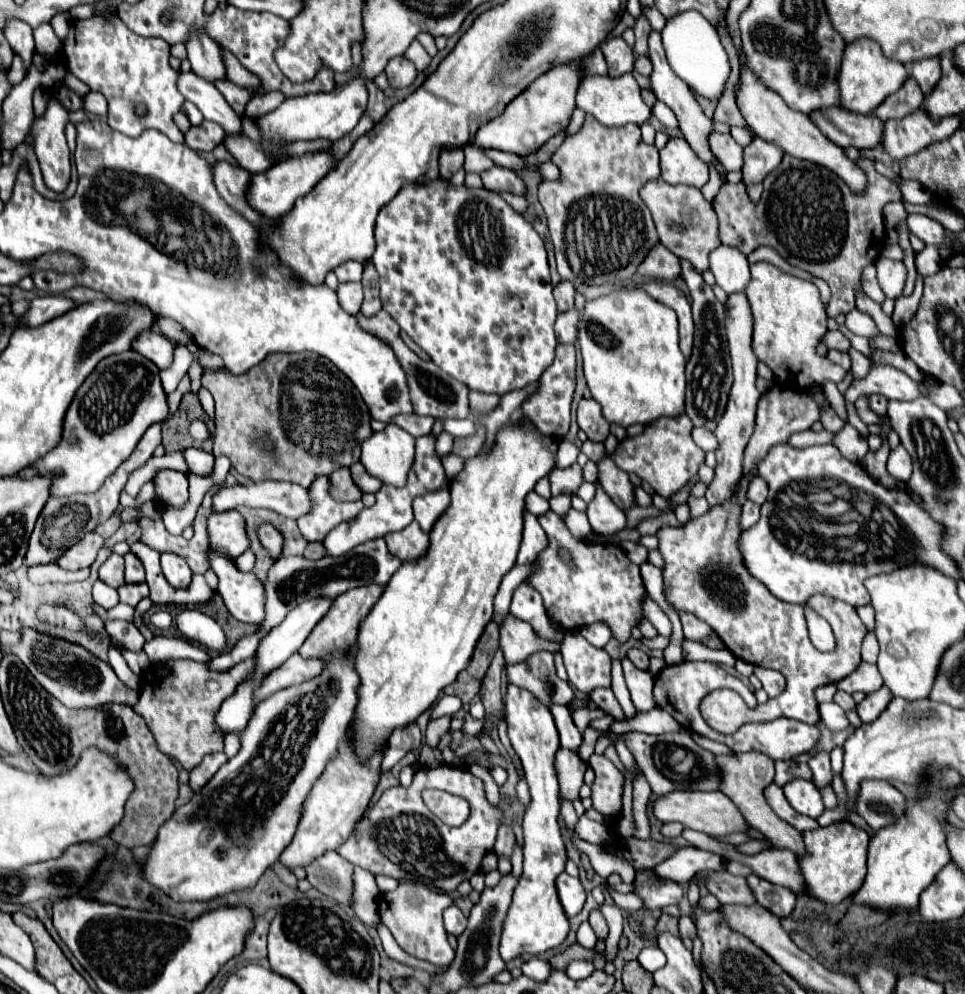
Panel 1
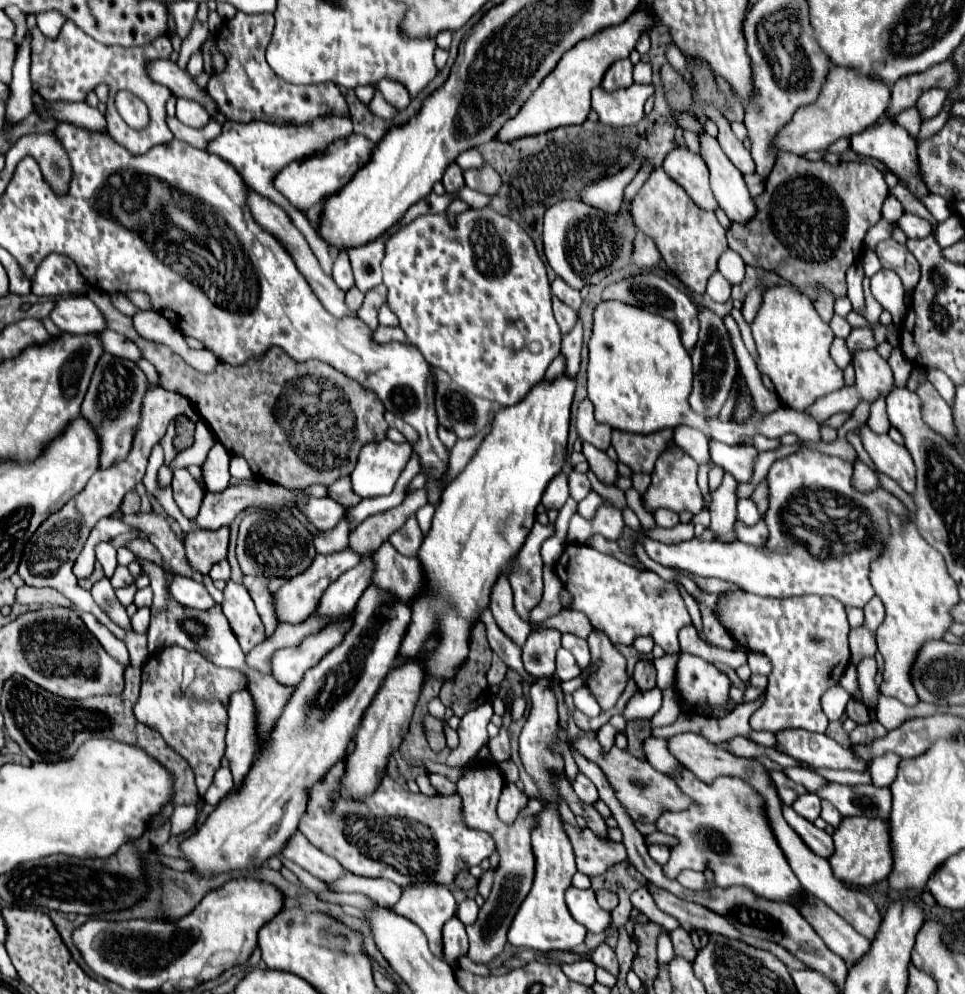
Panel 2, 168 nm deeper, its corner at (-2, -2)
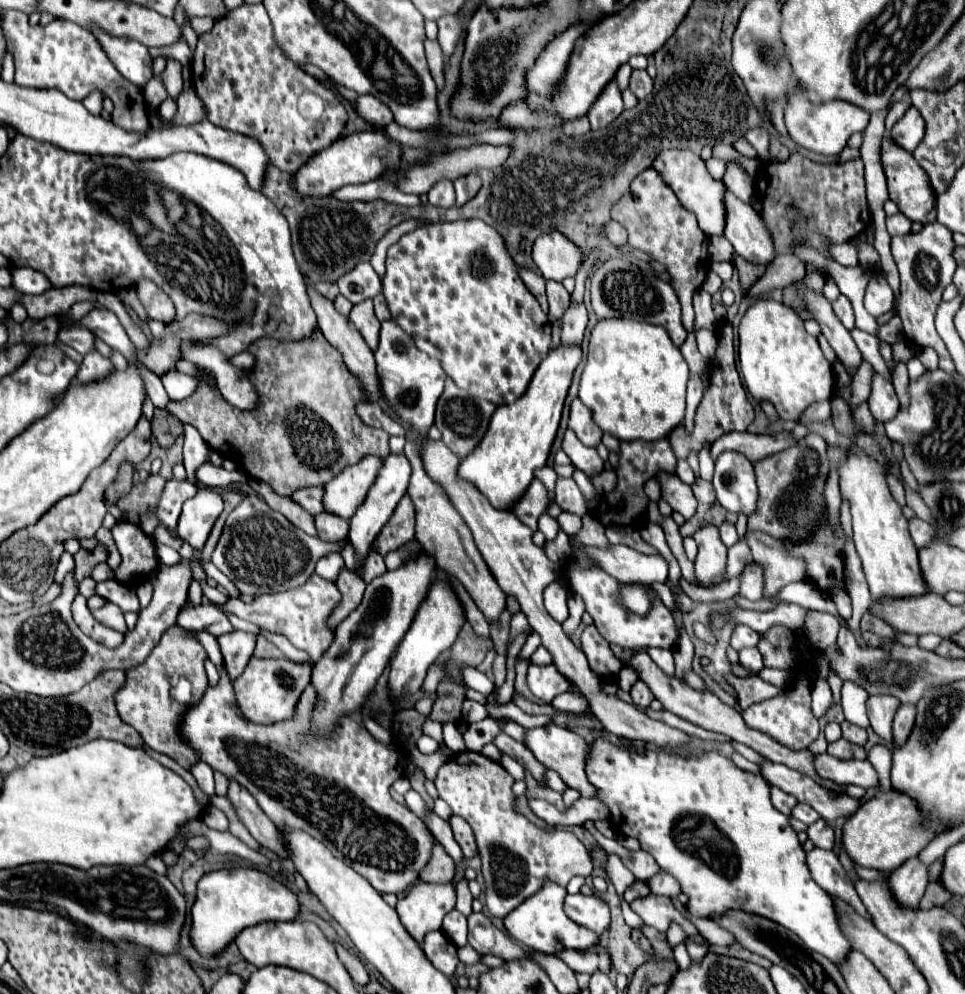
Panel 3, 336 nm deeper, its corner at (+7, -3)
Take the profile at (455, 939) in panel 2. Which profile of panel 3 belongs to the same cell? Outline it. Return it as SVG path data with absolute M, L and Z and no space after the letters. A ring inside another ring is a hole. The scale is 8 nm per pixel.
M431 931L423 939L423 951L427 959L447 977L453 975L459 959L457 959L457 947L443 935L443 931Z

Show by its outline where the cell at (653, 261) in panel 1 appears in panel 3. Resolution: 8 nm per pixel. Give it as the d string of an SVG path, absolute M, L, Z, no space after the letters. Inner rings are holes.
M607 221L603 227L603 237L613 243L613 245L625 245L627 243L627 231L615 223L615 221Z

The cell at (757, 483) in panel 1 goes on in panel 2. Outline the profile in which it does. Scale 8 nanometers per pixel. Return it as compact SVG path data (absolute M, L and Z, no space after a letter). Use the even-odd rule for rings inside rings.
M742 498L742 500L738 502L738 518L740 518L744 524L748 524L748 526L752 526L752 524L756 524L756 522L760 520L758 506L756 506L756 502L754 502L752 498Z

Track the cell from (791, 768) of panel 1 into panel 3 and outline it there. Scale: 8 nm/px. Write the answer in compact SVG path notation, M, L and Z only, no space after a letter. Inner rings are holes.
M771 787L771 801L773 807L783 815L791 815L791 809L797 805L797 799L793 799L793 795L785 795L779 787Z

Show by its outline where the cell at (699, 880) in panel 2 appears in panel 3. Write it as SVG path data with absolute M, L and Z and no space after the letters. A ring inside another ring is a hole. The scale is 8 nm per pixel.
M659 871L655 877L647 881L647 887L653 895L667 895L667 897L679 897L681 889L677 887L677 881L671 875L665 875L665 871Z

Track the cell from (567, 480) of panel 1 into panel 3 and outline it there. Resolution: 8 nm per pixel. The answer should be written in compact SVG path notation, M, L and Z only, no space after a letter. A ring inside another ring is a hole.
M533 481L527 491L521 495L521 499L509 509L513 515L517 515L527 527L531 527L533 531L537 531L537 519L541 513L545 513L547 509L547 495L545 495L545 487L541 481Z

